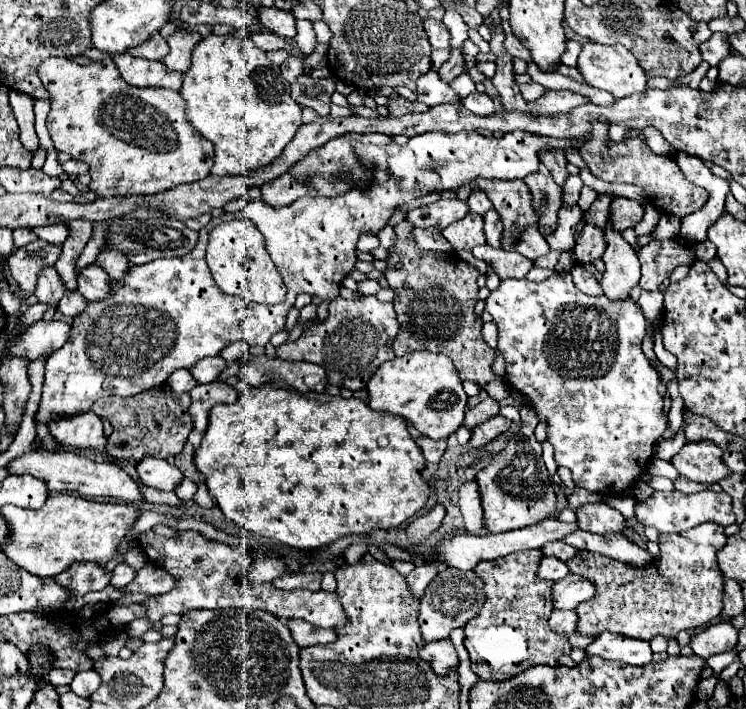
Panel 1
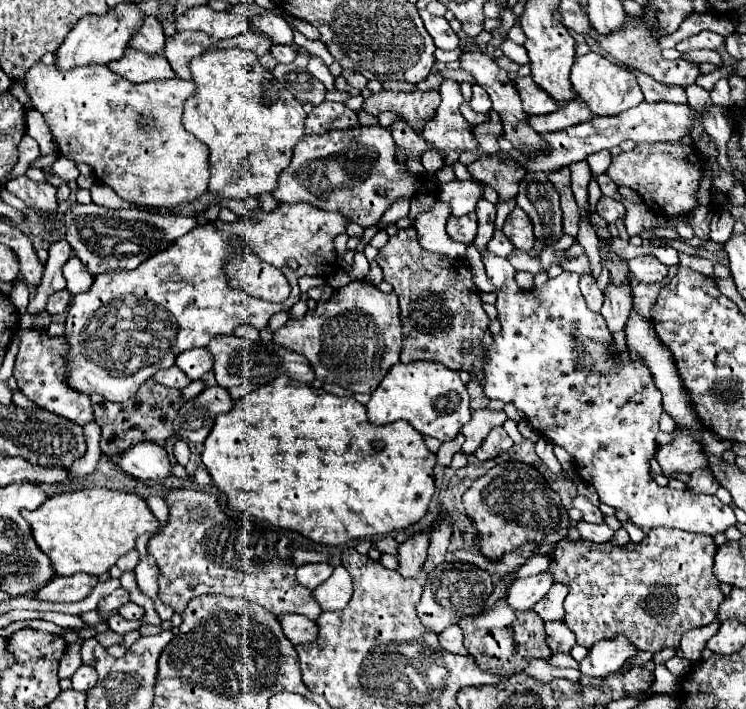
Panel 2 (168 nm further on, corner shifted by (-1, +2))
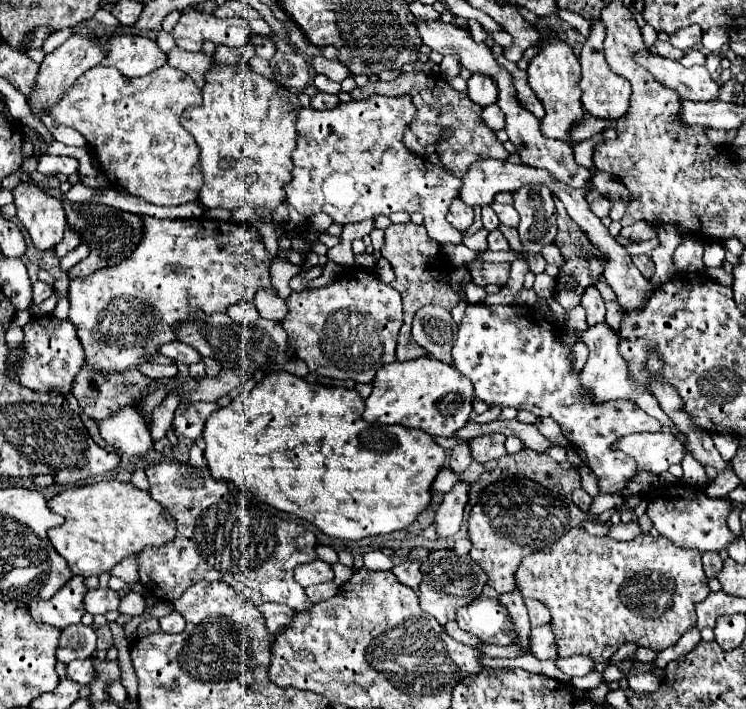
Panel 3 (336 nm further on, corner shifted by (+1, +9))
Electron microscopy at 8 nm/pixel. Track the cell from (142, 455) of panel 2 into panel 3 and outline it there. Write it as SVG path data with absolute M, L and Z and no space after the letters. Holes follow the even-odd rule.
M125 405L111 417L99 421L101 437L123 455L139 455L153 447L149 427L135 407Z

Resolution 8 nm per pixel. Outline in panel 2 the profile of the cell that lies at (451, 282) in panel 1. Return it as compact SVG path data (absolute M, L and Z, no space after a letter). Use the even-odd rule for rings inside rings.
M401 228L379 250L377 264L383 268L385 282L389 282L399 296L405 334L401 362L435 360L451 370L465 370L479 384L485 384L483 356L487 346L493 344L493 334L489 332L489 318L481 306L479 290L471 280L467 262L425 252L417 244L413 228ZM463 342L471 344L469 354L461 352Z

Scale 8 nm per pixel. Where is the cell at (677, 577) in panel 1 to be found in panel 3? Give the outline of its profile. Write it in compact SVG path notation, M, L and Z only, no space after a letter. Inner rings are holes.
M581 527L565 533L551 547L525 557L517 569L517 587L523 597L537 599L551 611L551 629L559 657L585 655L595 663L609 661L623 643L635 643L653 651L675 645L695 625L695 603L709 595L701 555L693 549L675 549L661 535L653 537L647 533L623 543L609 537L593 537Z

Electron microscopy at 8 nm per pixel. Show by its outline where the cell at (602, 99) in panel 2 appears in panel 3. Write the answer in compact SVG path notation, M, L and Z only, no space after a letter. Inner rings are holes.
M601 19L591 23L591 33L581 49L581 81L579 87L583 91L581 103L585 111L597 119L621 119L629 109L629 97L631 97L631 85L627 85L627 79L621 75L615 75L611 69L607 69L607 61L603 57L603 39L605 39L605 25Z

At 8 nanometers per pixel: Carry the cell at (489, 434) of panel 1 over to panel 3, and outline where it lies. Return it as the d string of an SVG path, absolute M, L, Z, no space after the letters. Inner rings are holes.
M501 433L475 437L469 443L469 447L471 447L471 457L477 463L487 463L491 459L499 459L499 457L507 455L507 451L505 451L505 435L501 435Z

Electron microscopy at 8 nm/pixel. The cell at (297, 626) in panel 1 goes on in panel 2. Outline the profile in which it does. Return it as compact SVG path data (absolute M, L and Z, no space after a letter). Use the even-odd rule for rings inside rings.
M289 614L289 616L279 616L281 628L285 632L285 636L297 646L297 644L309 644L313 640L317 640L319 632L317 632L317 622L305 618L305 616L297 616L297 614Z

